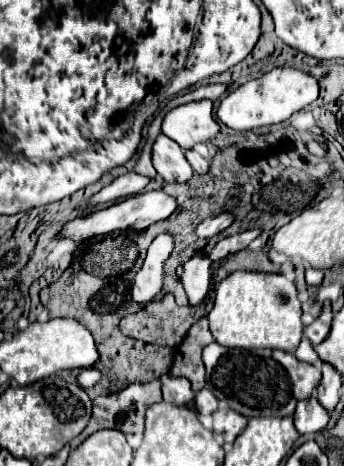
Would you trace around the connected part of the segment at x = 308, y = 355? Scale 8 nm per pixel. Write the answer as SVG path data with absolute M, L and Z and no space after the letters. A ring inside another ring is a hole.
M302 338L300 346L298 346L298 350L296 350L294 354L296 354L296 358L298 358L298 360L302 360L302 362L318 364L318 356L316 356L316 352L314 352L314 348L312 348L312 344L310 344L310 340L308 340L308 338Z

